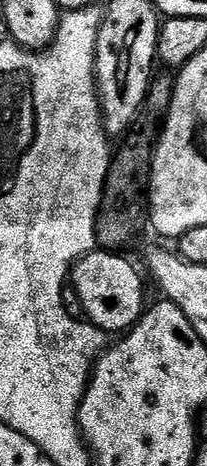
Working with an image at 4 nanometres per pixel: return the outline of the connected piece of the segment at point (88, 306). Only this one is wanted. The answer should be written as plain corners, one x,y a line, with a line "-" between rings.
94,248
78,258
71,271
71,290
73,286
81,301
81,310
86,314
82,315
97,329
110,335
132,330
147,306
141,274
125,257
121,252

